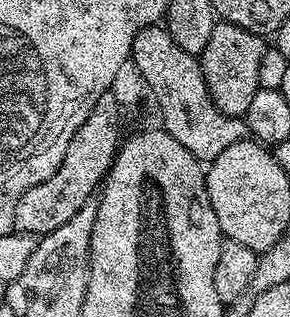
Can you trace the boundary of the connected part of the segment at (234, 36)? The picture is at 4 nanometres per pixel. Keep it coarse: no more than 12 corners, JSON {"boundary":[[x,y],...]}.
{"boundary":[[216,22],[198,60],[221,113],[246,116],[264,36]]}

